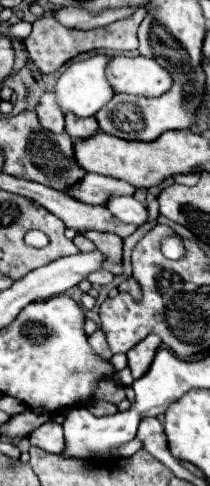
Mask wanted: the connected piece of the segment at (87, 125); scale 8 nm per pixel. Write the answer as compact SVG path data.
M69 113L69 117L65 117L65 131L69 133L69 137L73 141L81 141L81 139L93 137L101 129L99 129L97 119L79 119L79 117L73 117Z

